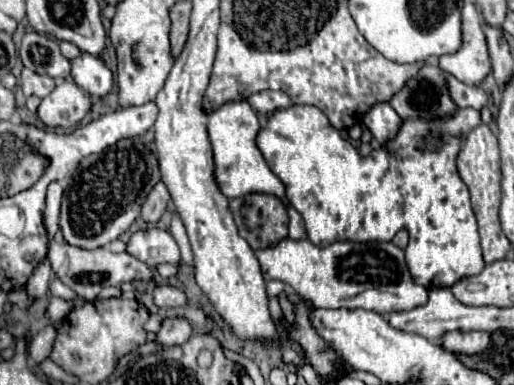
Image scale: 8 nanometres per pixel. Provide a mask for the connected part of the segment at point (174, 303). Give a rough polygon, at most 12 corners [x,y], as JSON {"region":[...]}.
{"region":[[173,285],[153,289],[157,307],[183,307],[187,297]]}

